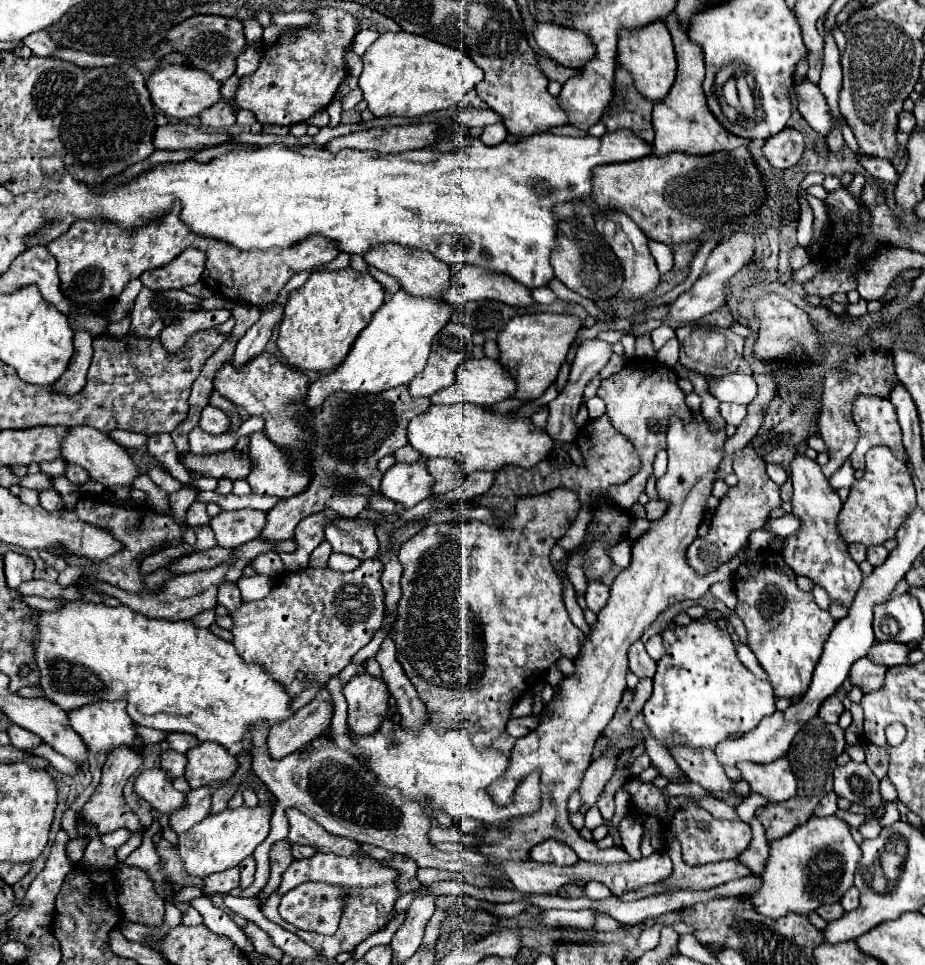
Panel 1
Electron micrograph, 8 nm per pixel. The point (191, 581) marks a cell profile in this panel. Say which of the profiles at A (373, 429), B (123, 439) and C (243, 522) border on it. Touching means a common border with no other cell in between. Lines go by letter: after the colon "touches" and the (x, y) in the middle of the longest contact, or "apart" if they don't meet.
A: touches (266, 540)
B: apart
C: touches (245, 543)

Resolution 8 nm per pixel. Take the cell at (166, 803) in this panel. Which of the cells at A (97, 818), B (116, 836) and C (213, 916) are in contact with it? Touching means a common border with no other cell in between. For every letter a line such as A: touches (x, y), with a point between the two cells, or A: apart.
A: touches (135, 773)
B: apart
C: apart

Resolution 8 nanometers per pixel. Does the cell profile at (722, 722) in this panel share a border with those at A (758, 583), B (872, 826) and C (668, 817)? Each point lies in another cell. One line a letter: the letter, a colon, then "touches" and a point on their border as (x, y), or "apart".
A: touches (771, 688)
B: apart
C: apart

